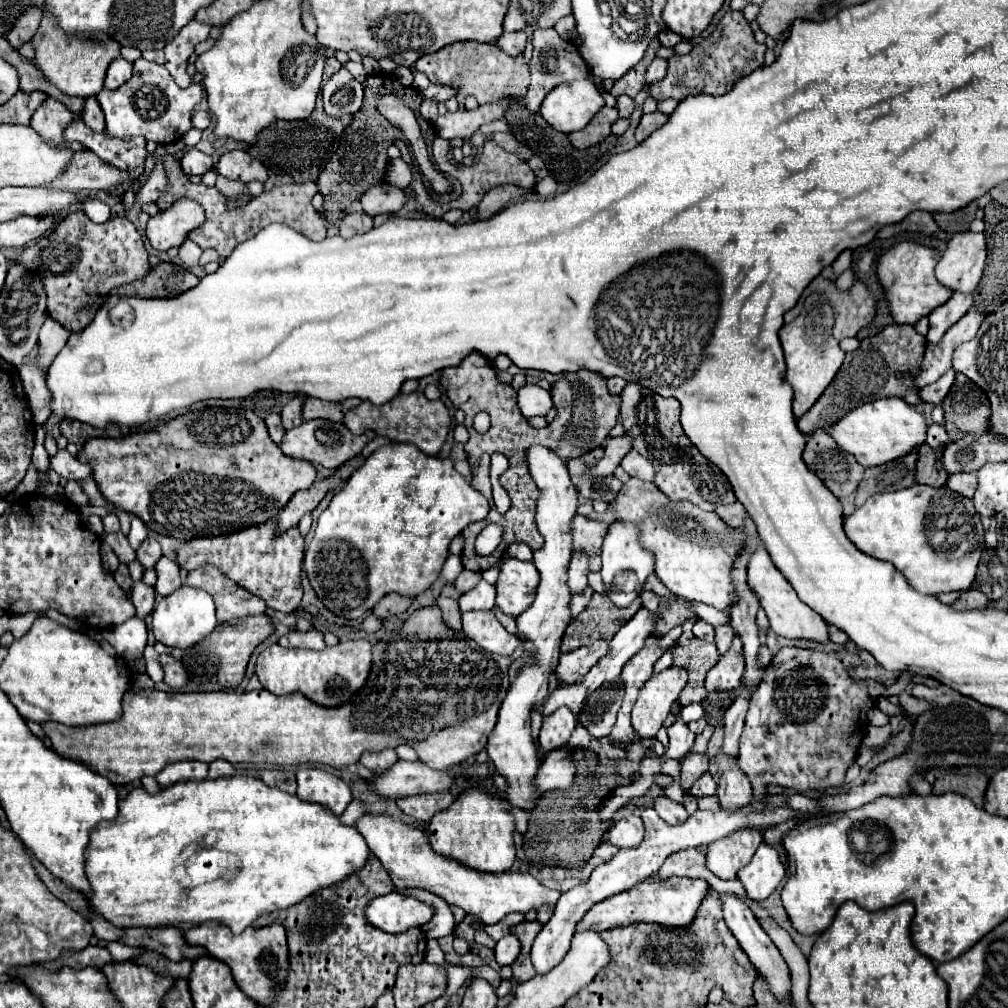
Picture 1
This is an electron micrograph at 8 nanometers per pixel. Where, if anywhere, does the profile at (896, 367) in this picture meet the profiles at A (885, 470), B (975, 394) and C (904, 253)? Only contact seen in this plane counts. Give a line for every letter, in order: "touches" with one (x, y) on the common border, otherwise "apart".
A: apart
B: apart
C: touches (902, 324)

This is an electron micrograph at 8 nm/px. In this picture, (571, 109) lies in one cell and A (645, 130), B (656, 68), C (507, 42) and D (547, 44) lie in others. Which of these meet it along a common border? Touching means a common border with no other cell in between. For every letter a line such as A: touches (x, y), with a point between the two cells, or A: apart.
A: apart
B: apart
C: apart
D: touches (557, 85)

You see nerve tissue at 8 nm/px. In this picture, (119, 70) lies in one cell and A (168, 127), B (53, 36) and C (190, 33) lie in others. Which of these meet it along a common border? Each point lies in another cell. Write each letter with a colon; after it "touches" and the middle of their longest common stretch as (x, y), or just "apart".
A: touches (124, 83)
B: touches (107, 68)
C: apart

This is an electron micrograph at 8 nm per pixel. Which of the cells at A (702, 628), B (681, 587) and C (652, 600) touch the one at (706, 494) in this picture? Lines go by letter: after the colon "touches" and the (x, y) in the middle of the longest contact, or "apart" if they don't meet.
A: apart
B: touches (681, 499)
C: apart

